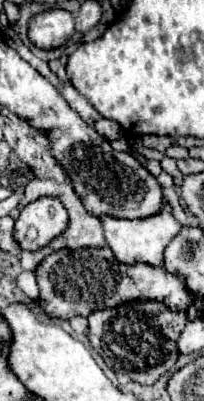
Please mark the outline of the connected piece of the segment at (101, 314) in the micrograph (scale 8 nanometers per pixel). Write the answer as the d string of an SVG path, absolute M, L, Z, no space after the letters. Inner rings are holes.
M128 302L92 312L88 316L88 338L104 362L118 374L140 384L154 384L162 374L174 368L178 358L176 340L186 322L184 312L172 312L160 302ZM146 338L152 340L152 344L146 344Z

